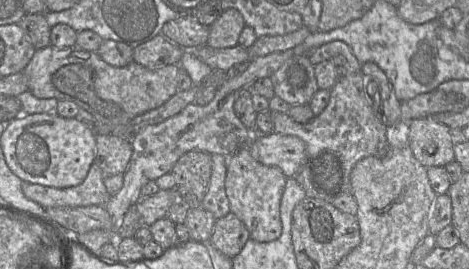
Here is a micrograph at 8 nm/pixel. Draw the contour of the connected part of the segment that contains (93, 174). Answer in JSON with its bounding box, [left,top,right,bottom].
[22,162,112,208]

